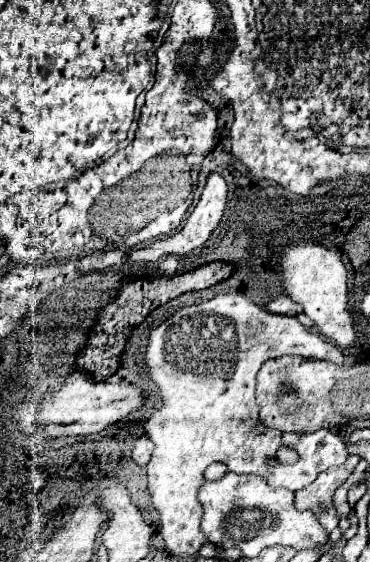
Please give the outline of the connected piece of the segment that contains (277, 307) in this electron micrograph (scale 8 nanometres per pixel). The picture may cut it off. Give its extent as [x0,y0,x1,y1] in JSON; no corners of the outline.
[266,295,302,315]

